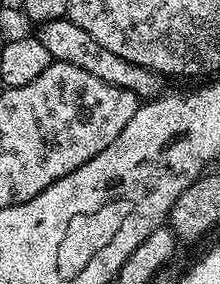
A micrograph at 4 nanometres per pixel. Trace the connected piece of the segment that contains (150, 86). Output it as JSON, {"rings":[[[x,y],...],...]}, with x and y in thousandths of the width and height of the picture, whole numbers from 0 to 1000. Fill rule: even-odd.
{"rings":[[[314,60],[259,63],[205,81],[186,106],[191,151],[200,169],[218,169],[241,215],[345,225],[345,239],[382,239],[382,254],[418,254],[418,268],[455,268],[464,289],[486,289],[600,324],[632,352],[723,342],[723,264],[691,257],[686,246],[636,239],[582,211],[564,211],[564,197],[527,197],[527,183],[491,183],[491,169],[473,169],[473,155],[436,155],[423,127],[400,127],[400,113],[382,113],[382,99],[364,99],[350,85],[323,77]]]}

